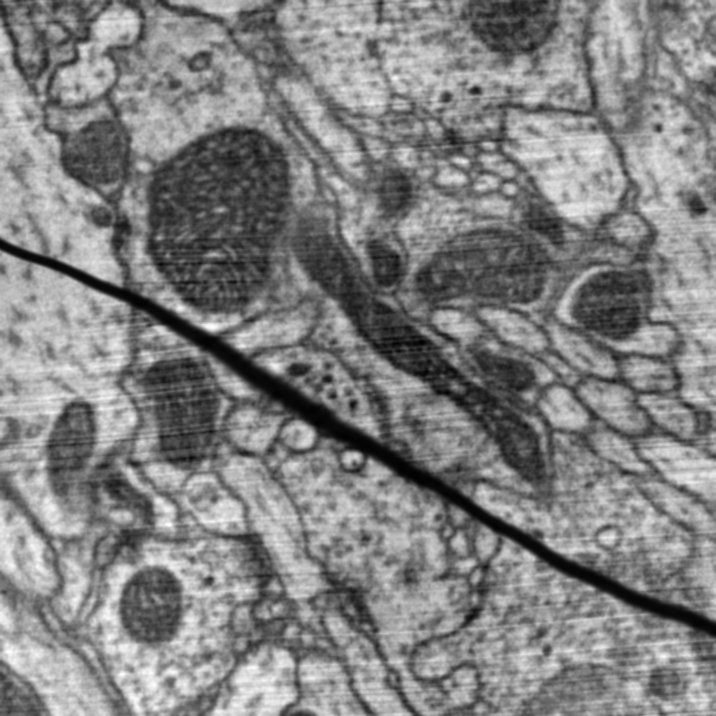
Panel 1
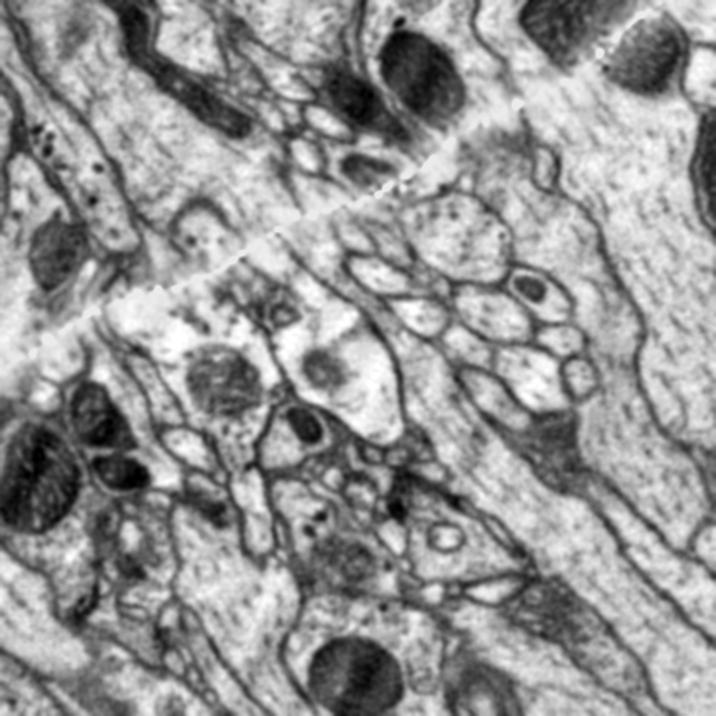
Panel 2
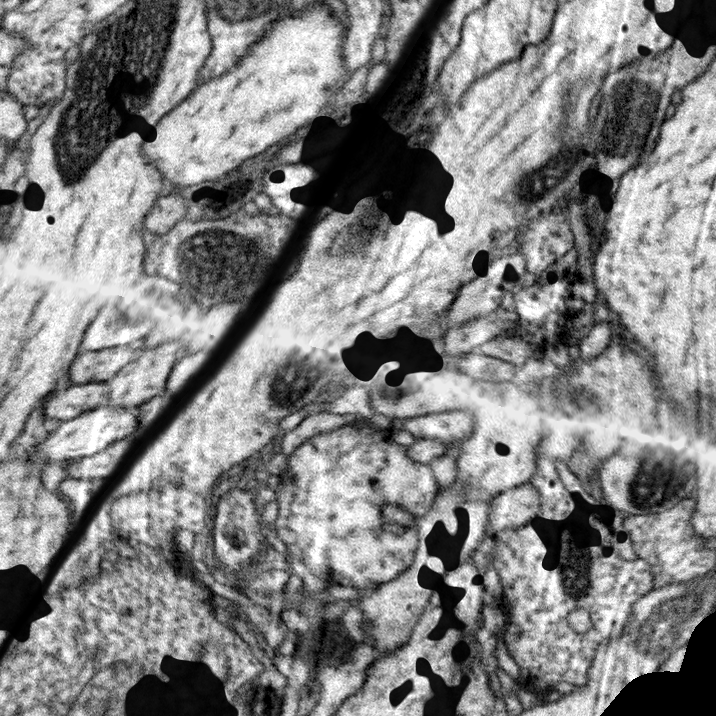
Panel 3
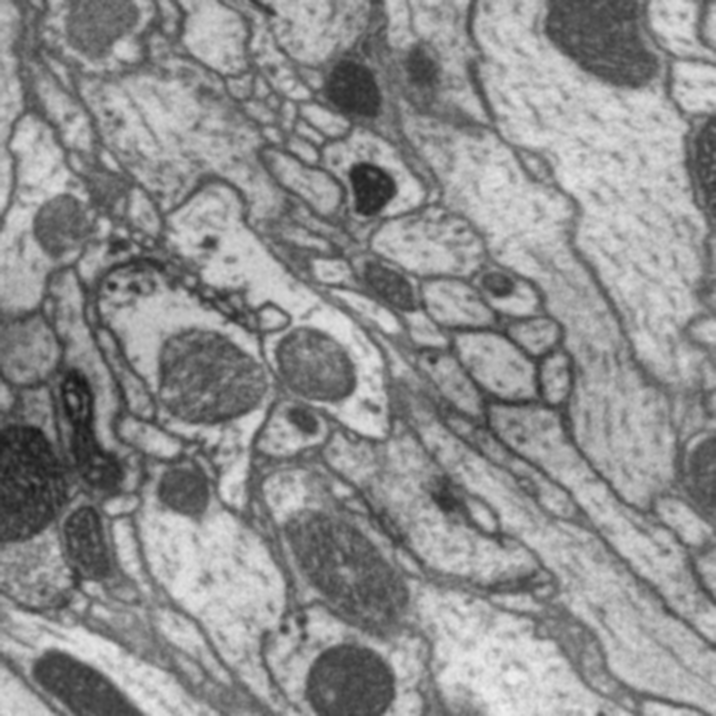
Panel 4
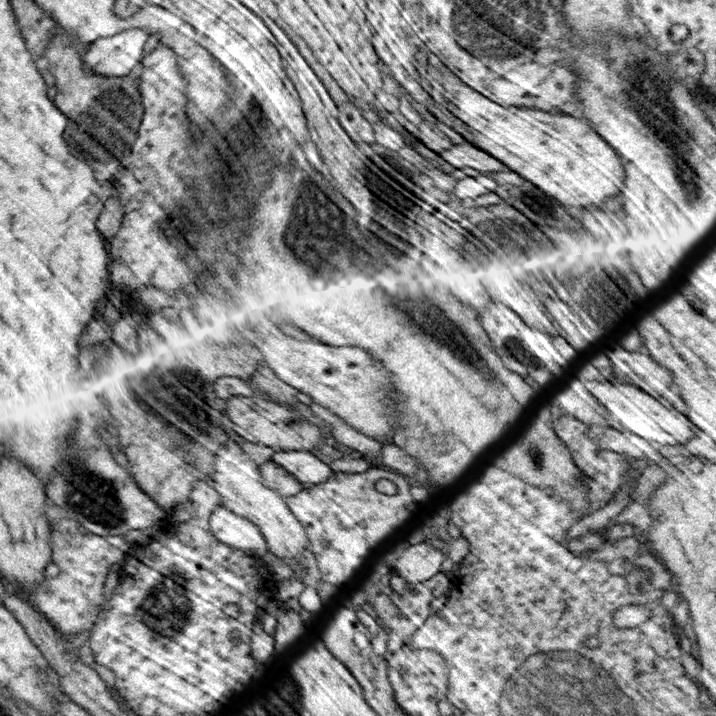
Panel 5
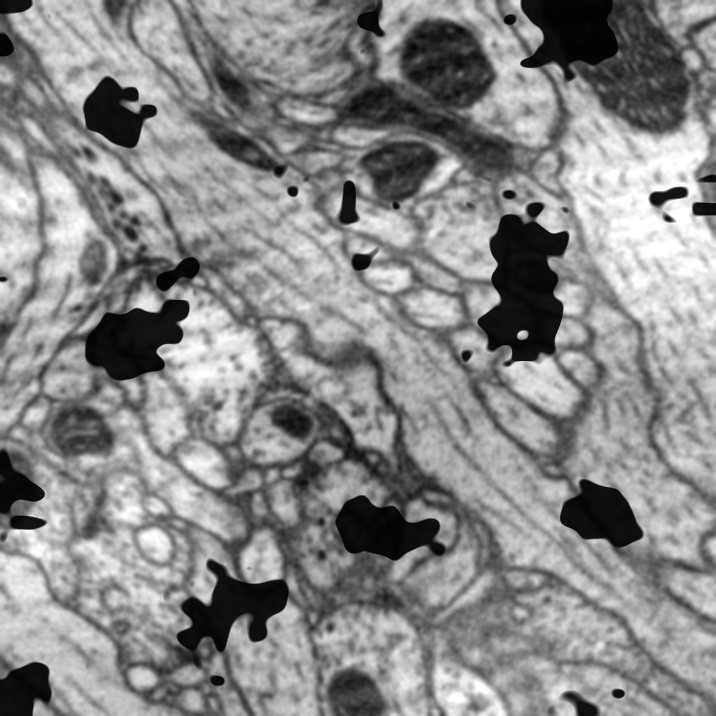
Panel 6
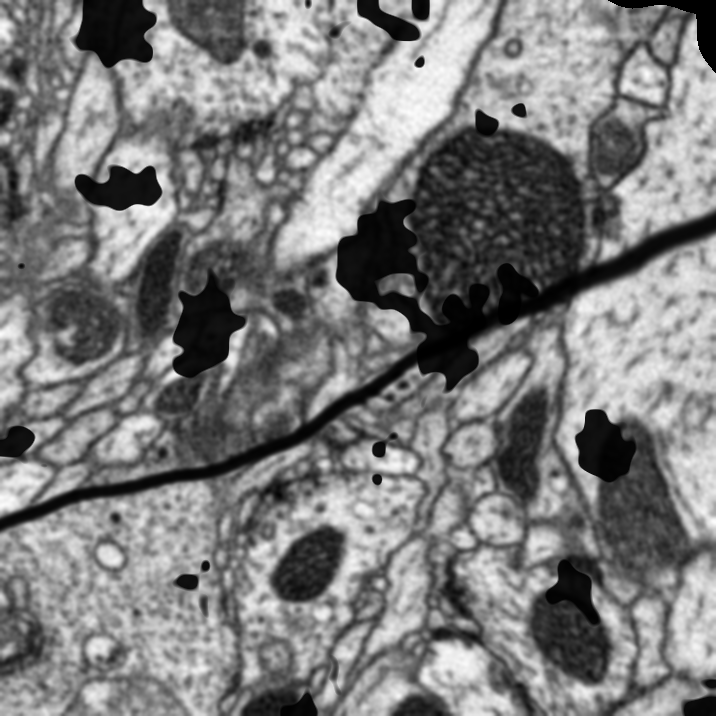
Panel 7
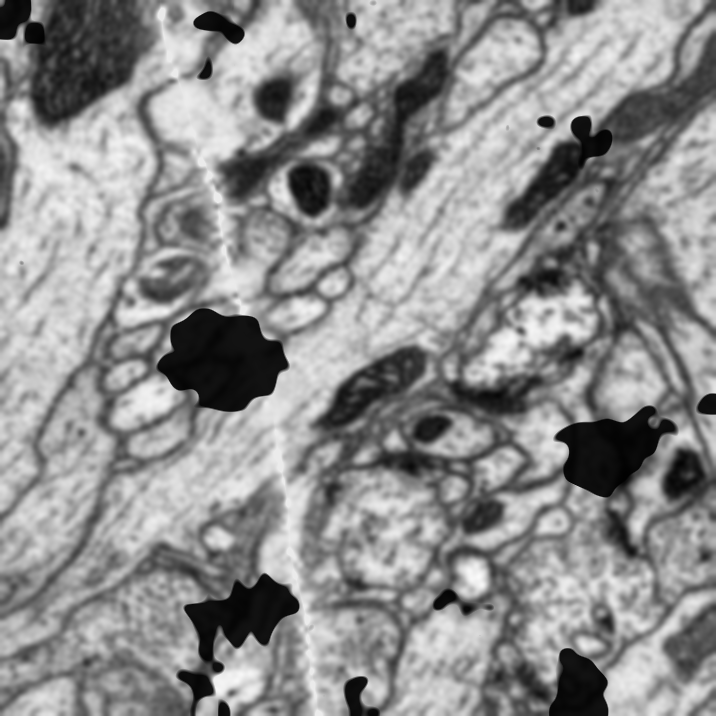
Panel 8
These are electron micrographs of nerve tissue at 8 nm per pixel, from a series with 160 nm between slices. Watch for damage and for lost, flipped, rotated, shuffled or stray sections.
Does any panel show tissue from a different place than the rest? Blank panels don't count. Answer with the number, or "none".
none

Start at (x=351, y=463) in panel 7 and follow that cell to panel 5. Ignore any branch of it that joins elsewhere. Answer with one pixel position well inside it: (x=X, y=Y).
(x=307, y=468)

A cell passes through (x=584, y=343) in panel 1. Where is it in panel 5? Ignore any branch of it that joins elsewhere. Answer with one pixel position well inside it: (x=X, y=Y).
(x=572, y=326)

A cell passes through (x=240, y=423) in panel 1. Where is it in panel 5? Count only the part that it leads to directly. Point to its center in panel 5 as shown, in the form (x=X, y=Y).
(x=277, y=477)

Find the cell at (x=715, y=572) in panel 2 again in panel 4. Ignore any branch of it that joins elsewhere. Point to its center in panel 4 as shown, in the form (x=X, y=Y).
(x=694, y=532)

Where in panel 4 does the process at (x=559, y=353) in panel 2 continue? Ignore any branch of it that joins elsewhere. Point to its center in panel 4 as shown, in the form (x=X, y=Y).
(x=537, y=336)

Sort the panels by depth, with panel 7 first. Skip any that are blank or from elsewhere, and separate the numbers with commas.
7, 1, 5, 3, 8, 6, 2, 4

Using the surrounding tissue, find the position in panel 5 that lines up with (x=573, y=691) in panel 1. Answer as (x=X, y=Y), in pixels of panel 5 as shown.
(x=549, y=680)

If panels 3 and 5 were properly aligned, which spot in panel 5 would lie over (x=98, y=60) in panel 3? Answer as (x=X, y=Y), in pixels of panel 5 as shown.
(x=662, y=63)

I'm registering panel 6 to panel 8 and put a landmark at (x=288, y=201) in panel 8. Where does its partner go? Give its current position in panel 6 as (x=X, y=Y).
(x=443, y=179)

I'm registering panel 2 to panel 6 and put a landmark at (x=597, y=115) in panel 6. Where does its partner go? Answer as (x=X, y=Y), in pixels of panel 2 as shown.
(x=600, y=105)

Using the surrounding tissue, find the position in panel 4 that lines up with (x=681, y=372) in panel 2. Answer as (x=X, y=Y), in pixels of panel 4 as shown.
(x=681, y=364)

